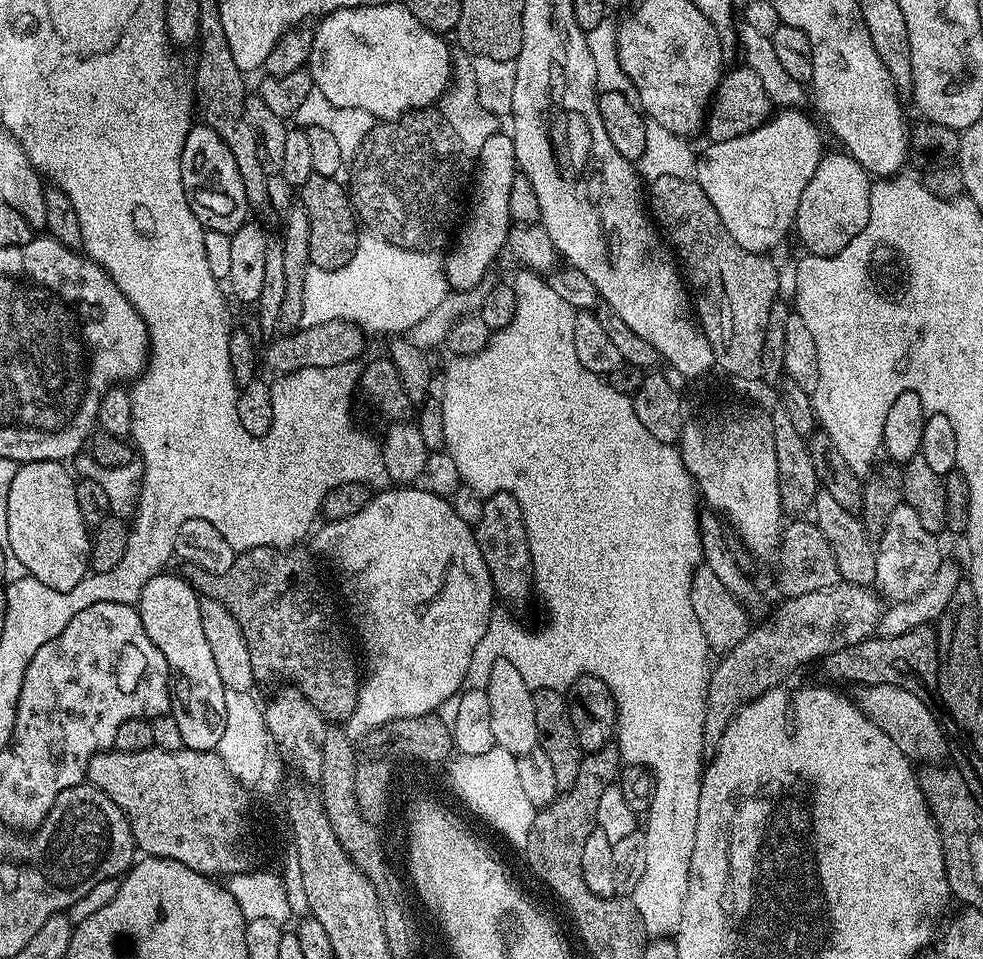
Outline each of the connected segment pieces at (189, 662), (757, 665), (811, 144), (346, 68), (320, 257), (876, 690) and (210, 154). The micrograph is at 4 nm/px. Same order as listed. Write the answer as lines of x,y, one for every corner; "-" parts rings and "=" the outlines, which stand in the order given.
168,570
161,571
154,578
150,578
150,582
146,582
146,586
142,586
142,594
138,601
138,611
142,618
142,626
146,626
146,634
150,634
150,642
154,642
154,646
158,650
162,650
162,658
166,658
169,669
174,670
174,703
170,709
170,714
178,722
178,731
182,733
182,742
184,747
190,750
198,750
199,752
210,752
220,747
219,733
226,730
226,698
224,693
226,691
221,676
218,674
218,666
214,662
214,653
210,650
210,645
206,643
206,634
200,629
202,626
202,612
200,611
201,597
189,586
188,581
184,579
183,575
176,574
171,576
=
839,583
826,586
822,590
810,590
810,594
802,594
785,599
784,605
776,612
776,617
761,628
753,627
738,646
723,653
719,657
720,665
711,669
708,678
708,701
706,702
706,722
704,723
705,749
715,749
719,744
726,726
738,714
743,704
757,700
764,692
781,687
784,680
799,664
808,664
811,660
834,654
838,650
846,650
858,642
869,639
877,631
882,611
881,597
871,587
863,588
857,584
=
794,108
777,111
754,131
727,139
726,142
709,143
708,148
697,157
695,181
710,198
711,205
718,211
727,232
743,249
761,254
773,251
775,244
796,223
802,190
806,190
810,178
814,178
814,170
818,170
820,157
826,152
815,122
806,113
807,111
=
382,2
378,6
366,6
365,8
340,8
337,12
331,12
329,16
323,17
319,21
320,26
315,27
313,34
313,48
307,60
307,71
312,73
312,83
315,91
326,94
326,98
330,98
330,102
334,102
334,106
342,106
343,108
357,108
357,110
371,110
377,115
380,122
395,122
405,114
411,113
413,110
428,110
433,107
432,104
441,99
447,92
449,83
452,79
452,52
443,35
431,32
426,26
422,26
422,22
418,22
418,18
414,18
414,14
410,14
410,10
405,8
403,3
388,4
=
310,174
304,184
299,185
299,207
303,208
310,224
310,264
314,268
341,268
356,249
358,217
349,193
339,184
336,176
=
865,684
857,687
855,692
854,702
857,706
876,723
878,730
882,730
882,734
887,734
890,737
890,742
894,742
894,746
898,746
898,750
902,750
902,754
906,754
909,760
920,766
940,766
949,759
950,740
944,737
944,732
940,729
935,714
928,709
929,701
925,697
910,694
910,690
902,690
898,686
889,684
=
207,126
193,127
188,133
182,158
180,159
182,170
182,186
186,190
186,198
190,202
190,210
198,218
209,232
234,233
249,219
250,205
246,198
246,186
242,186
242,174
238,174
238,164
234,162
234,156

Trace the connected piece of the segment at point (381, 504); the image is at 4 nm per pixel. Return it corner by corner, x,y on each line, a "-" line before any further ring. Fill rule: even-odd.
392,486
387,490
377,491
366,502
366,506
362,506
362,510
358,510
358,514
350,514
350,518
345,520
329,520
321,523
315,529
311,540
313,544
311,547
314,549
315,555
317,557
325,556
326,559
332,560
333,566
344,575
344,584
348,587
344,592
345,598
348,599
348,608
352,611
353,618
356,619
356,628
360,631
361,638
368,640
368,660
372,663
372,669
369,670
365,680
363,677
360,693
356,695
356,709
346,722
349,737
364,738
373,729
378,729
384,724
390,723
391,720
418,718
420,715
430,715
440,710
438,708
442,707
448,699
451,701
465,687
464,679
466,670
470,670
470,658
474,658
474,650
478,650
478,642
482,642
482,634
494,611
490,570
486,570
486,558
482,558
482,550
476,541
473,525
462,522
462,518
458,518
458,514
454,514
451,499
434,494
428,491
427,487

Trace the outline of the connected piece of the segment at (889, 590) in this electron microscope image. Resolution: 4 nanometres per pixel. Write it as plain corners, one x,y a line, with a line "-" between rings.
902,503
894,514
890,514
890,522
886,522
884,532
878,538
876,548
876,582
875,587
892,602
914,598
936,578
940,569
940,544
937,537
926,526
922,526
918,514
909,504

